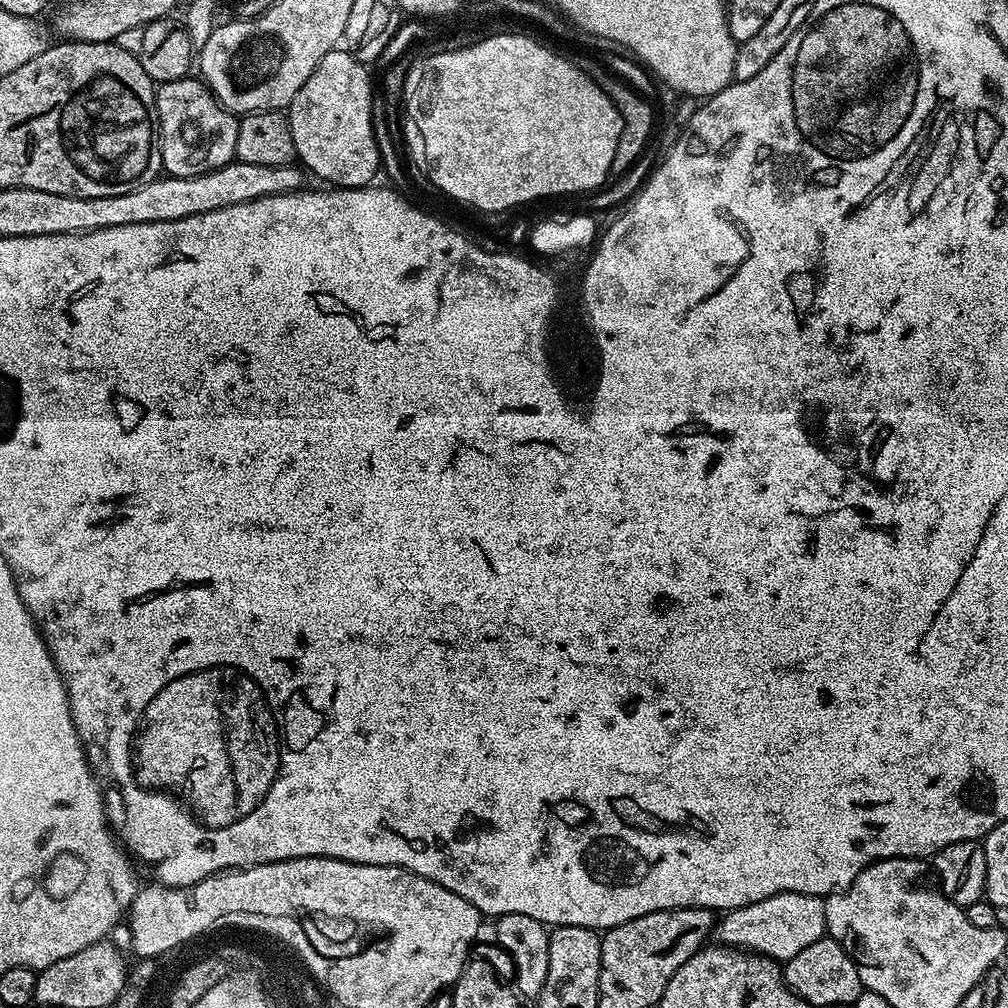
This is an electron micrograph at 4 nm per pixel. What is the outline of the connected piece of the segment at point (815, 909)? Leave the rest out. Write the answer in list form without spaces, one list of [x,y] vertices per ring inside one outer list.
[[[783,892],[774,894],[762,902],[754,902],[750,906],[733,908],[723,913],[724,920],[715,925],[714,936],[721,945],[758,952],[777,962],[786,962],[794,958],[810,946],[810,942],[818,942],[826,936],[826,914],[824,900],[810,894],[794,894]]]

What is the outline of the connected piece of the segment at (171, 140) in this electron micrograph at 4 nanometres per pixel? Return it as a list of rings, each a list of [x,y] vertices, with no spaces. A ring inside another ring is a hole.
[[[185,78],[156,88],[158,147],[163,171],[170,176],[197,176],[236,160],[239,119],[216,101],[203,79]]]

